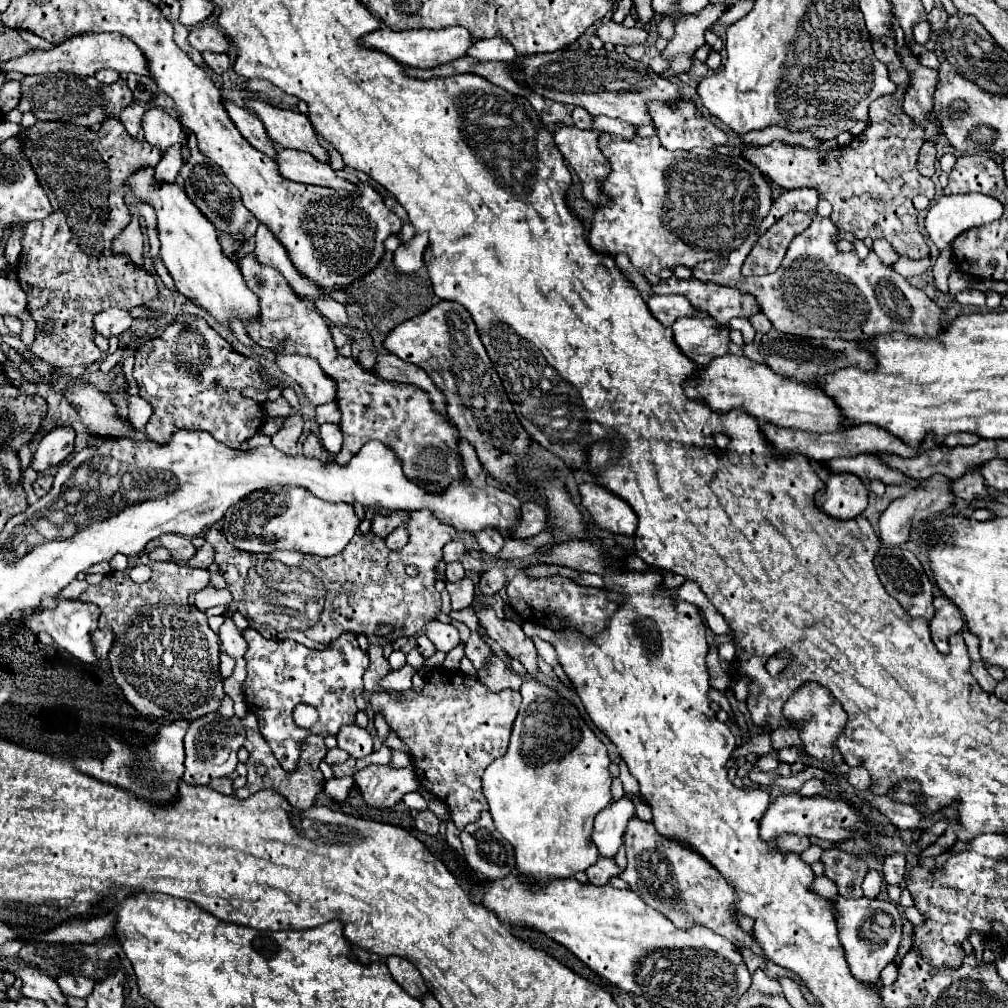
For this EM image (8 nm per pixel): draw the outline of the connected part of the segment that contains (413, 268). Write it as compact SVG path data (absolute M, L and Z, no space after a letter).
M416 234L412 240L398 246L394 252L394 266L402 274L414 274L422 268L422 254L428 244L428 234Z

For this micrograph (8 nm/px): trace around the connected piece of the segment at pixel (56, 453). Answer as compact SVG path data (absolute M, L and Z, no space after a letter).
M56 426L44 434L36 448L32 468L36 472L46 472L48 468L58 466L62 460L66 460L74 448L74 436L76 434L72 426Z

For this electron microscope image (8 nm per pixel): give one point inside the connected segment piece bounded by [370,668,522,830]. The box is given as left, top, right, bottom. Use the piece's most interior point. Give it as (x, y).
(455, 727)

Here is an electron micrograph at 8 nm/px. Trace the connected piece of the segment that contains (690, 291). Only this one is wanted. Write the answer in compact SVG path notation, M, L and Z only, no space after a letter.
M672 276L652 286L654 294L682 294L692 306L710 314L718 324L728 324L732 318L750 318L760 312L760 306L752 294L742 294L740 290L706 284L700 280L680 280Z

